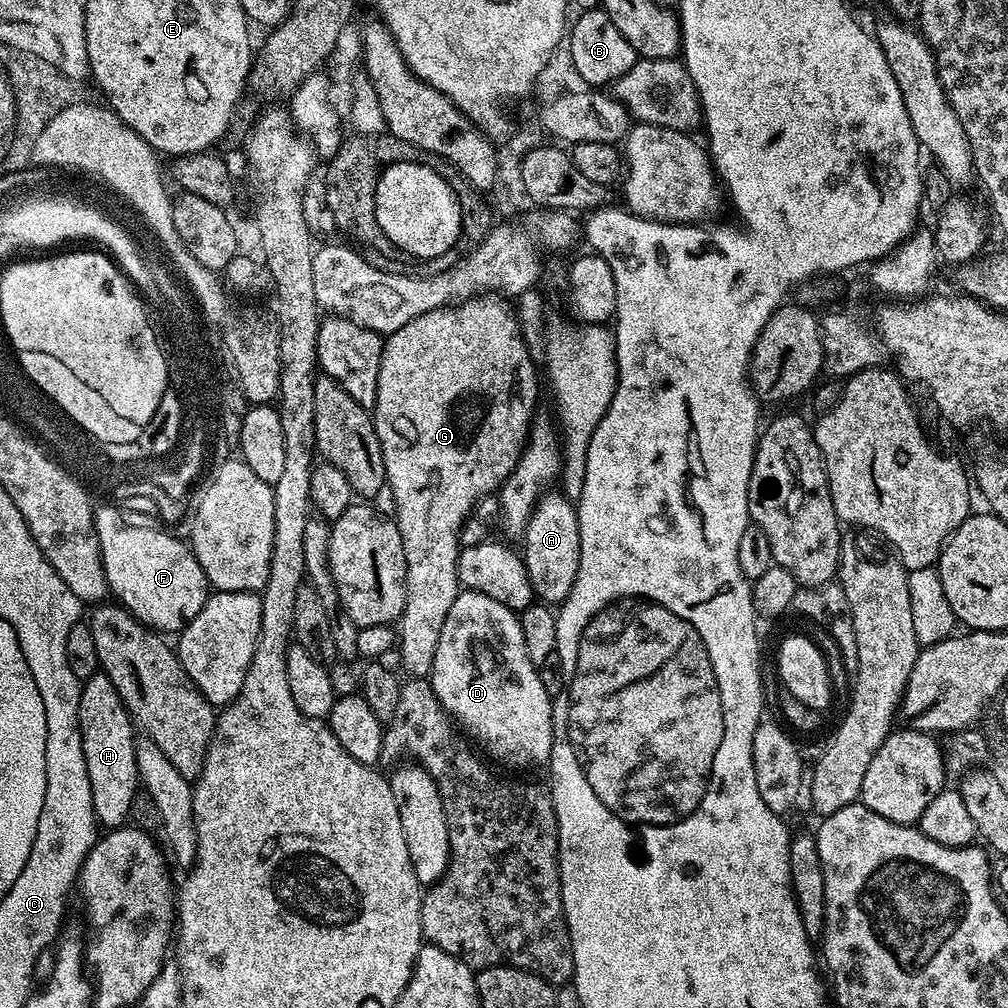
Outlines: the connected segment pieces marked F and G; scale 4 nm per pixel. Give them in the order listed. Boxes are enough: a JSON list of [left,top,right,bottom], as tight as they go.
[[98,509,210,633],[374,294,536,678]]

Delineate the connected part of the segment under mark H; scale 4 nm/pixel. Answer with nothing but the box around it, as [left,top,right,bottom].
[80,670,140,829]

